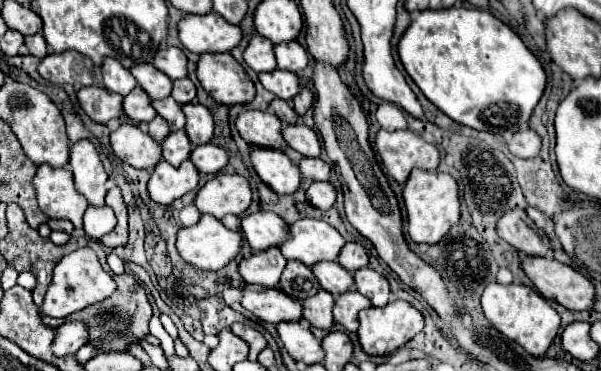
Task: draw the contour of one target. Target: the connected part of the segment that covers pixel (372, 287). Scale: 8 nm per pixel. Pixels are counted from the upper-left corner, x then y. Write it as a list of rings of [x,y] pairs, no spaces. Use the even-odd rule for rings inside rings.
[[[361,268],[355,272],[355,284],[357,290],[367,296],[373,306],[387,306],[391,300],[391,288],[385,276],[381,276],[379,272],[371,270],[371,268]]]

